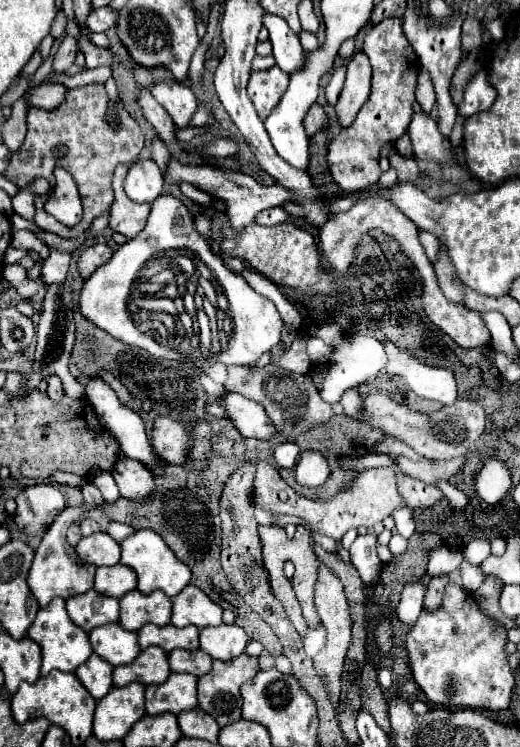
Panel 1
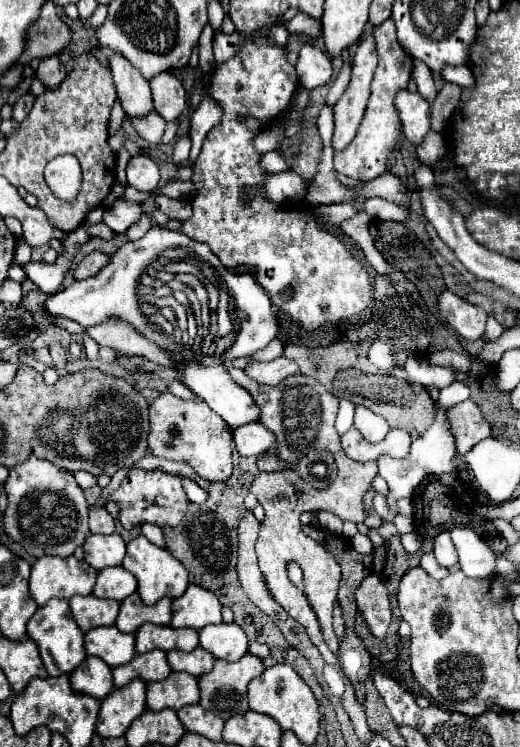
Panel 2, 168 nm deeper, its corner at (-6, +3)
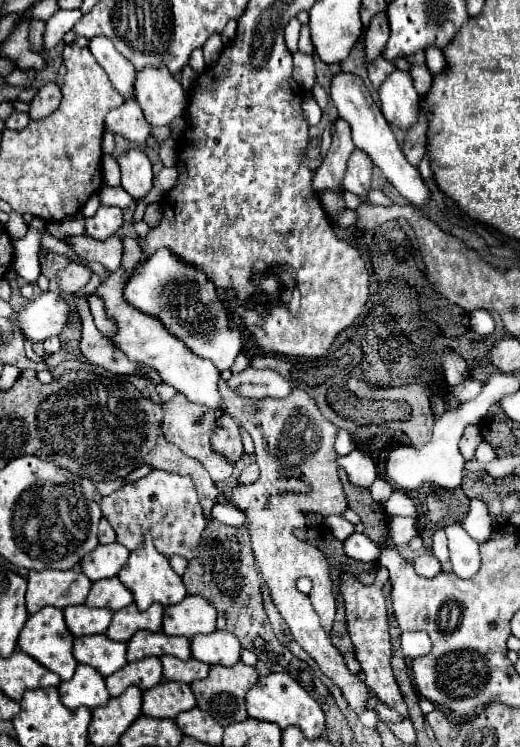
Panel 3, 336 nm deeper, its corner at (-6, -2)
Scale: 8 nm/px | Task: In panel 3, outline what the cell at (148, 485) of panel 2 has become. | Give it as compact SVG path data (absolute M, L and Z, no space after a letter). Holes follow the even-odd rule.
M152 469L146 477L128 483L120 491L102 499L102 513L116 531L116 541L128 551L142 547L144 535L152 535L156 549L164 557L180 555L184 559L196 559L206 529L206 517L196 495L196 487L190 477L178 473Z

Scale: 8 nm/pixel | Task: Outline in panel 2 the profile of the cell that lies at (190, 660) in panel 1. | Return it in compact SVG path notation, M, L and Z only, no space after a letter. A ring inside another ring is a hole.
M198 646L192 652L182 652L182 650L170 650L168 652L168 664L176 672L188 672L194 676L202 676L212 670L214 666L214 656L206 652L202 646Z

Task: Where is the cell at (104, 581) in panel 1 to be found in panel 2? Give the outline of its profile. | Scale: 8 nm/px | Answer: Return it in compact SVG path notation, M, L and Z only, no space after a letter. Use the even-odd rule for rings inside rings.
M114 566L114 568L106 568L98 572L98 580L92 594L98 598L112 598L122 602L124 598L136 592L136 584L138 582L134 574L130 574L122 566Z

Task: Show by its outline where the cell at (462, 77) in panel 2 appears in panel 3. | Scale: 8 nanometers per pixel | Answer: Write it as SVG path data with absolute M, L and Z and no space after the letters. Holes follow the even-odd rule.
M430 47L430 51L424 53L426 55L426 65L432 73L440 73L446 69L446 61L444 61L444 55L442 51L438 51L436 47Z

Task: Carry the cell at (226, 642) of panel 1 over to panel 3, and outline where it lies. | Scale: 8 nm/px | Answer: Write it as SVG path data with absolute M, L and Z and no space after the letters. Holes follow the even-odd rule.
M214 631L208 635L196 635L190 641L192 657L208 665L234 665L240 661L240 641L230 631Z

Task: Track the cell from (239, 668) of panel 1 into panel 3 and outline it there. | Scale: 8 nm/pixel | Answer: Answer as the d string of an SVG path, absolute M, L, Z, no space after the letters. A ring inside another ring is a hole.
M238 661L236 665L232 667L224 667L224 665L212 665L210 667L210 673L206 679L202 681L194 681L190 687L194 691L194 697L196 697L196 705L210 713L222 727L228 727L230 723L236 723L236 721L244 721L248 719L246 715L246 707L244 707L244 695L250 687L254 687L258 681L258 673L254 667L250 665L244 665L242 661Z

